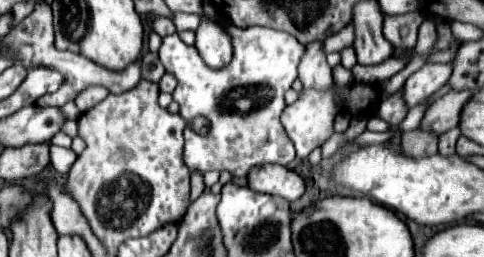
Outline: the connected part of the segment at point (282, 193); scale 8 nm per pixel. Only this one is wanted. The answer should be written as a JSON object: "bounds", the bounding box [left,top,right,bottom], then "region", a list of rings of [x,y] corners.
{"bounds":[248,166,306,202],"region":[[[256,166],[248,174],[248,188],[294,202],[304,194],[306,184],[296,172],[284,166]]]}

